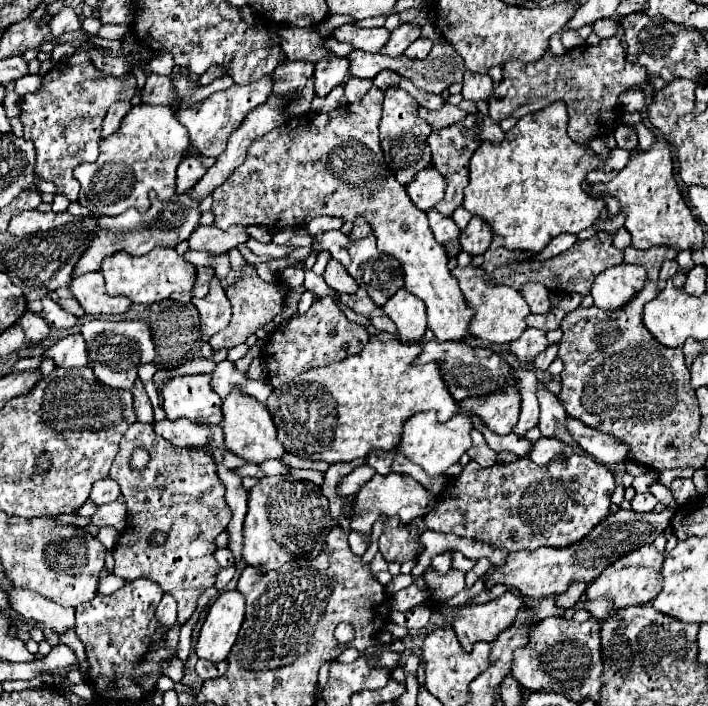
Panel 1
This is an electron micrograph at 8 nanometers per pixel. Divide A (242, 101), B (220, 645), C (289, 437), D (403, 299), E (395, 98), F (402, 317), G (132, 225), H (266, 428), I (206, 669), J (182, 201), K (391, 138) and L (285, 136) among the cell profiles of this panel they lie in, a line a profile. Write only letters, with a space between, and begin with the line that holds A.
A
B
C
D F
E K
G J
H
I
L

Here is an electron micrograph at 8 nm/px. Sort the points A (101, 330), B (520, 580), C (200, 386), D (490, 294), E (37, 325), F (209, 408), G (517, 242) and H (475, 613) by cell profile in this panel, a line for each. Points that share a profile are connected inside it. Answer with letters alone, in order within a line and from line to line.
A
B
C F
D
E
G
H

